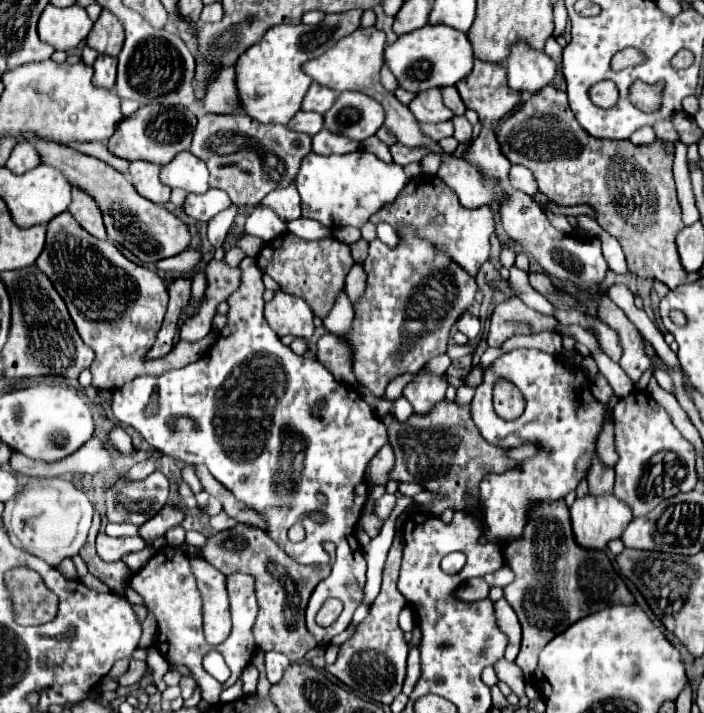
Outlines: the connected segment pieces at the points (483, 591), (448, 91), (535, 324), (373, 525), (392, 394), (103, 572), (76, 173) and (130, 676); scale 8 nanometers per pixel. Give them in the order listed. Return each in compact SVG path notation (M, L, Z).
M470 578L468 582L464 582L454 590L454 598L462 602L476 602L476 600L488 598L488 592L490 592L490 586L484 582L484 578Z
M454 86L444 88L444 90L442 90L442 98L444 98L444 104L446 104L456 116L462 116L462 114L466 112L466 106L464 106L464 102L462 102L462 98L460 98L460 94L458 94L458 90L456 90Z
M506 298L492 312L486 342L488 346L498 348L516 334L538 334L544 330L554 332L556 328L556 318L528 308L520 298Z
M362 514L362 528L366 530L366 534L370 536L370 538L376 538L378 536L378 532L380 532L380 528L382 528L382 520L378 520L378 516L374 516L374 514Z
M416 372L416 374L402 374L402 376L396 376L394 380L390 380L390 384L386 386L386 394L384 394L384 398L388 398L388 400L398 400L400 396L402 396L402 390L404 390L404 386L406 384L410 384L412 380L416 380L416 376L418 376L420 372Z
M96 516L96 520L92 522L88 542L84 544L84 550L80 550L80 556L86 562L90 574L94 574L98 580L102 580L104 584L108 584L114 594L120 594L122 598L126 598L126 584L128 584L130 568L124 566L122 562L108 564L102 558L98 558L98 554L94 550L94 538L96 538L98 530L100 530L100 516Z
M32 138L26 142L30 142L36 148L42 164L60 170L72 186L78 186L80 190L84 190L86 194L92 194L92 198L96 198L96 204L100 206L100 212L104 214L104 226L106 226L108 238L122 244L124 248L128 248L140 262L144 262L144 264L158 262L160 258L176 256L190 246L192 236L190 236L188 226L176 214L166 210L164 206L142 198L134 190L130 180L124 174L120 174L116 168L112 168L110 164L106 164L98 158L86 156L74 148L56 144L56 142L46 142L40 138L38 140Z
M132 660L128 672L126 672L124 676L120 676L118 682L120 682L120 686L132 686L132 684L138 684L146 672L148 672L146 662L142 662L142 660Z

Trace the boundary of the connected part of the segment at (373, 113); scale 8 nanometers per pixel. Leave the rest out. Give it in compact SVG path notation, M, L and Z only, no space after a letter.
M340 92L328 114L324 114L326 130L356 142L374 136L382 124L384 108L362 92Z

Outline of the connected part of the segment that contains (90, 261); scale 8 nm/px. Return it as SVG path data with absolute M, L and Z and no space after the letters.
M70 212L52 218L46 228L46 246L36 260L36 266L48 274L68 306L80 338L96 352L96 358L90 366L94 388L114 392L140 374L160 376L172 368L182 368L190 362L196 362L212 346L214 332L200 342L180 340L178 343L181 343L181 347L173 348L162 358L144 358L156 340L160 320L166 314L168 288L164 280L156 272L124 258L110 240L98 240L88 234Z

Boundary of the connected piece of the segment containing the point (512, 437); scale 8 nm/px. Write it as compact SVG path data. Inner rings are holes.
M516 348L496 358L484 370L482 384L476 386L476 394L470 402L470 416L484 440L494 446L516 448L530 442L540 450L532 458L522 460L516 468L502 474L490 472L480 482L484 536L492 544L504 544L522 536L534 506L564 500L566 494L576 490L586 478L592 456L596 454L598 434L604 422L612 418L612 410L592 396L584 370L566 370L554 354L536 348ZM496 380L510 380L522 392L526 410L520 418L508 422L496 416L492 408L492 388Z

